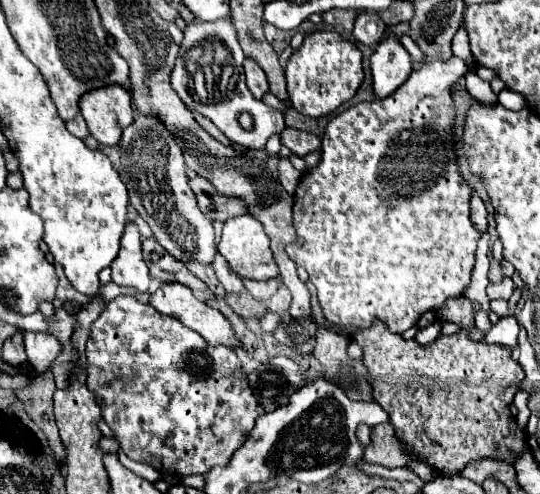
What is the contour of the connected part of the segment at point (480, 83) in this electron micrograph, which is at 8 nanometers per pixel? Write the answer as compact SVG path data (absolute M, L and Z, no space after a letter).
M468 73L468 77L464 77L464 81L466 81L468 93L478 103L482 103L482 105L494 105L494 103L498 103L498 97L492 93L490 83L484 81L484 79L480 79L476 73Z

